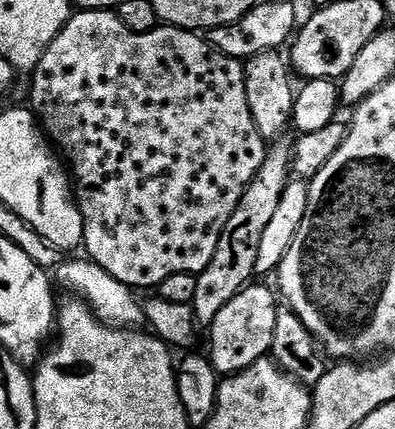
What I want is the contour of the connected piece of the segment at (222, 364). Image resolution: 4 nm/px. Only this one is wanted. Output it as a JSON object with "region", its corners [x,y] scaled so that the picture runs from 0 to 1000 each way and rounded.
{"region":[[[630,662],[603,688],[592,688],[592,697],[582,697],[582,706],[572,706],[562,725],[552,725],[552,734],[534,753],[532,839],[547,867],[559,874],[610,869],[623,855],[653,846],[653,837],[686,825],[704,692],[691,676],[689,685],[673,667],[648,662]]]}

